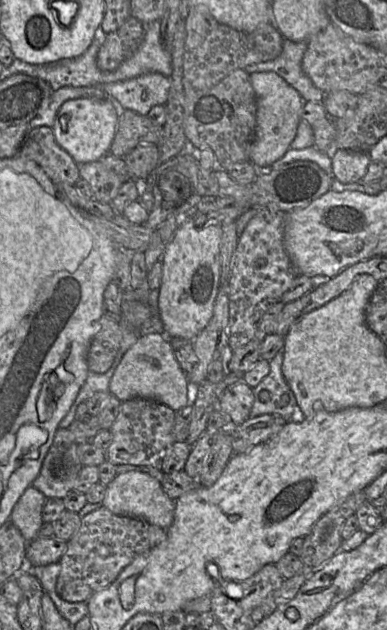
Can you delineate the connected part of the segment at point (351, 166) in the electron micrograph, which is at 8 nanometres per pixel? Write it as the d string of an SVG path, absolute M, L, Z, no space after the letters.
M340 149L332 158L333 178L342 185L361 183L371 162L367 152Z

